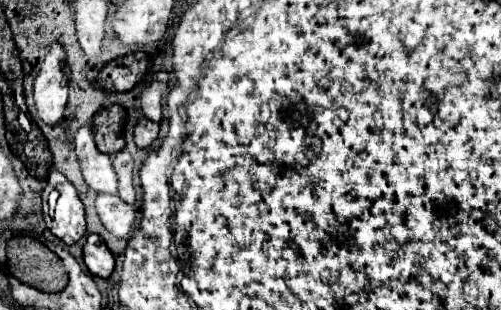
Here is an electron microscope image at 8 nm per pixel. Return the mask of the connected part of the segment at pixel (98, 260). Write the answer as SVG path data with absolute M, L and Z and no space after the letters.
M90 234L84 244L84 262L88 270L100 278L108 278L114 270L114 256L98 234Z

